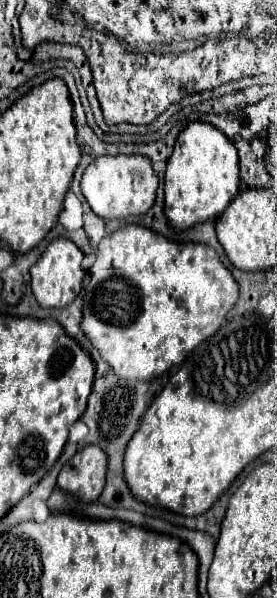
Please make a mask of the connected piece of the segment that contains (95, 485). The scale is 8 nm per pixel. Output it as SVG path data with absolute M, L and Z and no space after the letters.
M86 445L82 453L78 451L62 467L58 475L58 487L84 503L92 503L100 497L104 489L106 465L108 465L106 453L98 445Z

